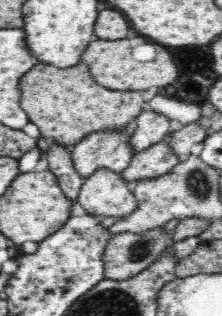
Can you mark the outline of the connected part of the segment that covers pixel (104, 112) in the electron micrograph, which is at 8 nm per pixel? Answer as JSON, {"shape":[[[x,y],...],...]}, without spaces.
{"shape":[[[80,61],[72,67],[60,68],[44,62],[35,63],[18,82],[21,91],[21,106],[29,120],[35,123],[48,141],[58,142],[71,148],[87,135],[100,130],[121,130],[132,125],[132,121],[142,111],[144,102],[139,91],[109,90],[98,84],[92,77],[88,66]]]}

